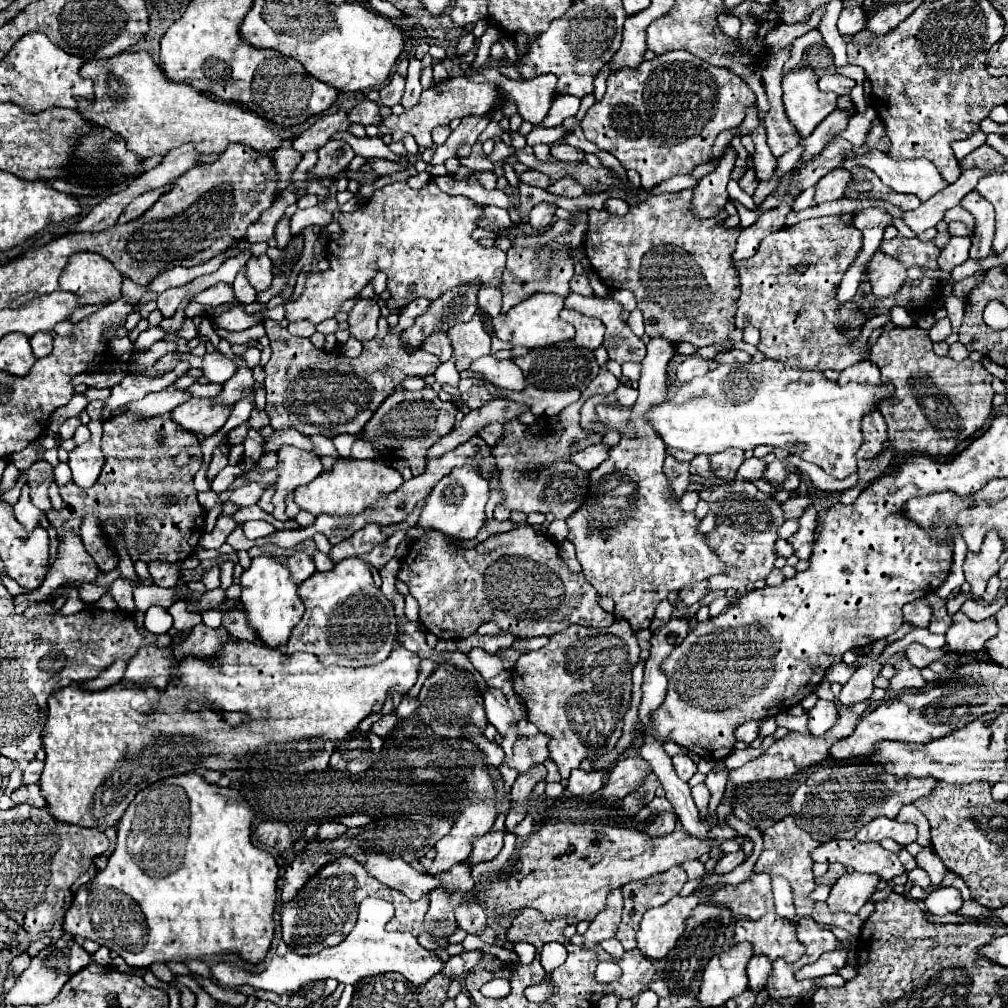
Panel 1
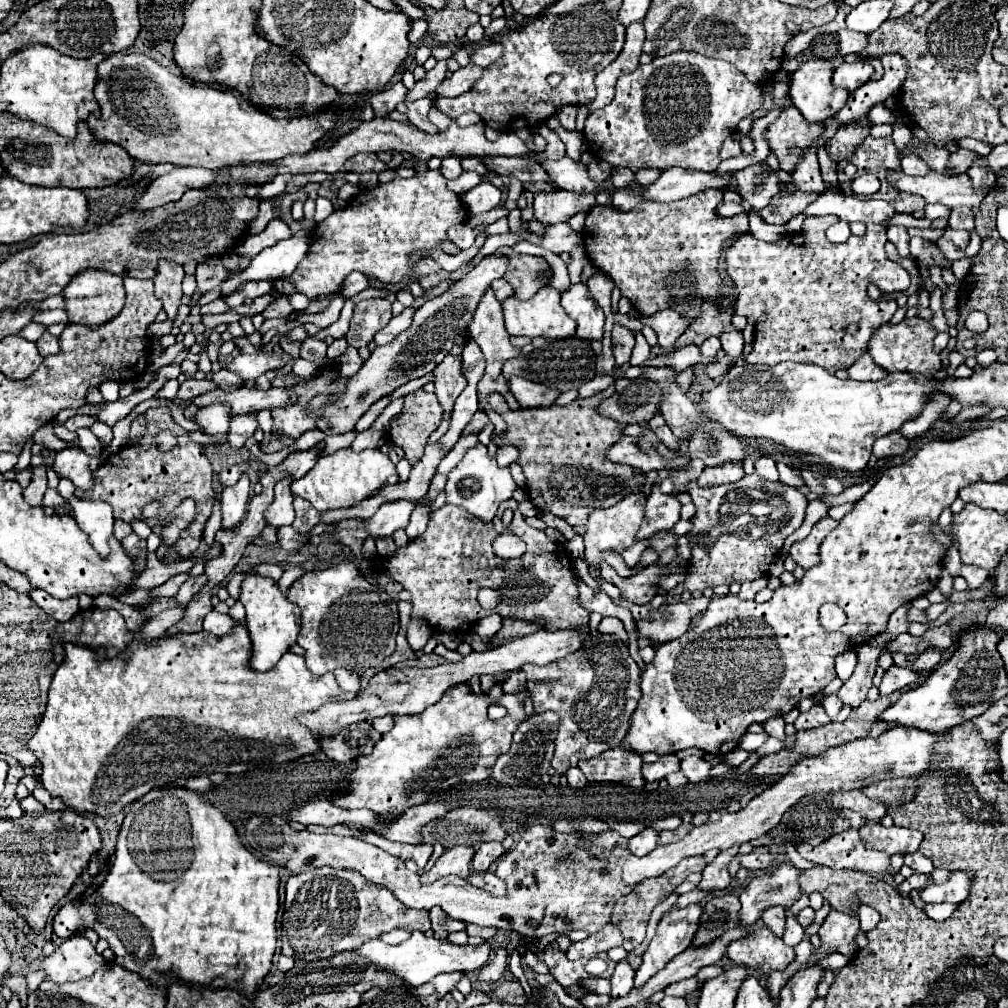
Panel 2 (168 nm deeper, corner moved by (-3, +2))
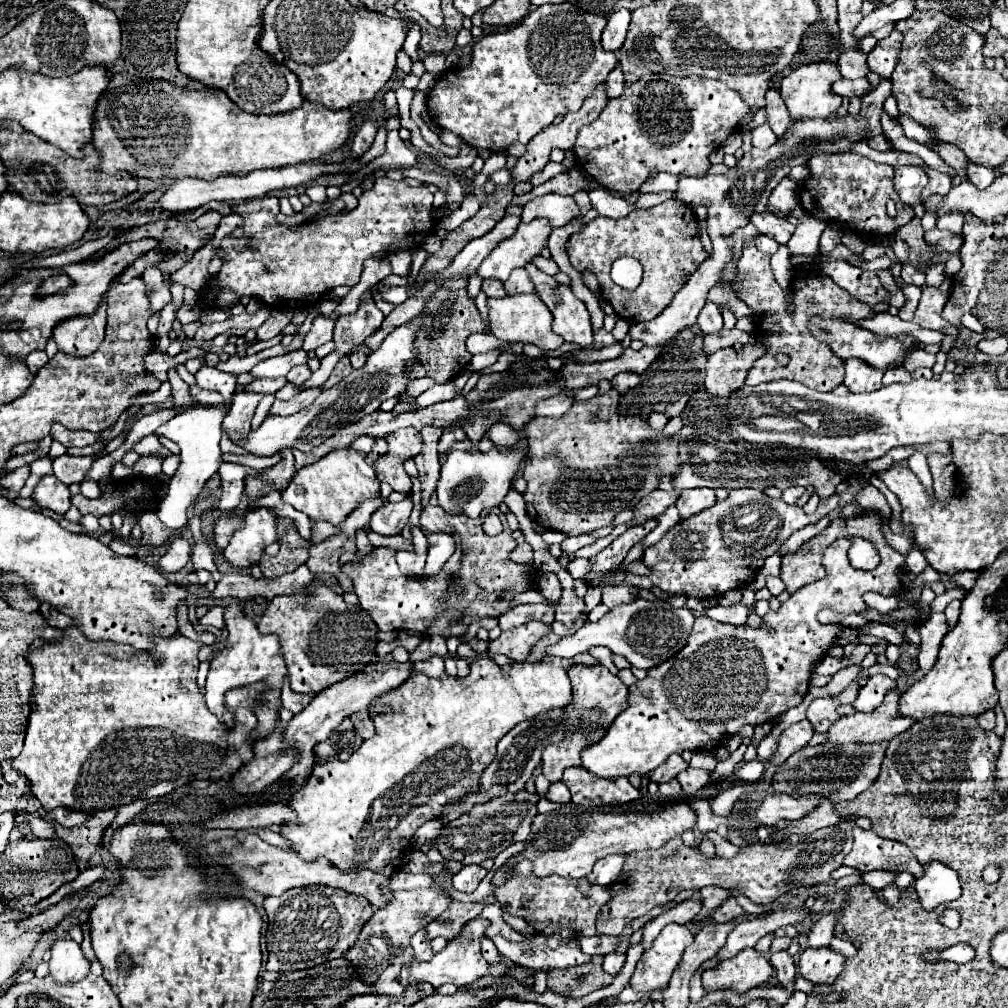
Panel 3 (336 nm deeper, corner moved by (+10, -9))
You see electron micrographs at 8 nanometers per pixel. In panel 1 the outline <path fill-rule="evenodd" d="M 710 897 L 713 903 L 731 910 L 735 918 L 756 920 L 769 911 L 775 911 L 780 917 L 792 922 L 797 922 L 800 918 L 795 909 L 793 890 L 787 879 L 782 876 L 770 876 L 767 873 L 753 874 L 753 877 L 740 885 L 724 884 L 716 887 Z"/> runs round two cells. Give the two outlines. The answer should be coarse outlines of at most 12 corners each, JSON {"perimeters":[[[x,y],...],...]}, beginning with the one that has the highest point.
{"perimeters":[[[771,876],[718,886],[713,903],[735,918],[756,920],[774,911]],[[771,876],[774,911],[797,922],[793,890],[782,876]]]}

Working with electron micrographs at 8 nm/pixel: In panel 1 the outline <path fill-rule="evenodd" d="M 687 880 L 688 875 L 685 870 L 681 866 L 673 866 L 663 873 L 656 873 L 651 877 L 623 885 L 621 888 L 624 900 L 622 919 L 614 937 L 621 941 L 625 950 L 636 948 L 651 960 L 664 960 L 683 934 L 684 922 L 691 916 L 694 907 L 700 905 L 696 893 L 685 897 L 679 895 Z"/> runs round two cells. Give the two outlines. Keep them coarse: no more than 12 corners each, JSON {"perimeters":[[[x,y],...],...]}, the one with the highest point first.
{"perimeters":[[[681,866],[623,885],[614,937],[636,948],[644,913],[679,895]],[[696,893],[676,895],[642,917],[636,949],[664,957],[700,905]]]}

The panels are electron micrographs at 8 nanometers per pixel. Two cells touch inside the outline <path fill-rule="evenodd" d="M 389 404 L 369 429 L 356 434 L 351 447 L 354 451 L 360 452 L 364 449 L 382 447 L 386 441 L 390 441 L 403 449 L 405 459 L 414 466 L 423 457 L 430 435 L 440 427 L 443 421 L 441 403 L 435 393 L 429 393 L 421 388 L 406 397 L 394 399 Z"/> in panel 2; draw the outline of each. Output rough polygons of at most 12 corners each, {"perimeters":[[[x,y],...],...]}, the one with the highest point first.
{"perimeters":[[[436,394],[406,395],[388,441],[414,466],[442,421]],[[394,399],[369,429],[356,434],[354,451],[379,448],[388,441],[391,419],[404,408]]]}

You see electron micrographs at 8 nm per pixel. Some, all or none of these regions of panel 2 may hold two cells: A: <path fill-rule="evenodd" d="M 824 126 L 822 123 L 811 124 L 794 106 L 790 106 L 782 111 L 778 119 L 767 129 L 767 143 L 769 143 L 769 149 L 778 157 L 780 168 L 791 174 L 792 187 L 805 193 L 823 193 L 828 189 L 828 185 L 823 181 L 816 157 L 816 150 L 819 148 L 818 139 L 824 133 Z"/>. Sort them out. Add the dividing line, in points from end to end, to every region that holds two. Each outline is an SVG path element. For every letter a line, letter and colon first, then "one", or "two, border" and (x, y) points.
A: two, border (817, 139), (802, 153), (791, 173)

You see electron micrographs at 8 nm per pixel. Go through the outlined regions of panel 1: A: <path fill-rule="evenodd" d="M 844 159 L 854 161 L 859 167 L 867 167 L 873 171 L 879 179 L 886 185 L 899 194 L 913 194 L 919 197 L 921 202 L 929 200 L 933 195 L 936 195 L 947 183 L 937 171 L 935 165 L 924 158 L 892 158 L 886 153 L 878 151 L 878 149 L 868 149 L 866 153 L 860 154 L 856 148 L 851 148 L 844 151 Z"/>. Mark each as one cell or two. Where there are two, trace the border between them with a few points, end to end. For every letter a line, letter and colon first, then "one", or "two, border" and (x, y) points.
A: one

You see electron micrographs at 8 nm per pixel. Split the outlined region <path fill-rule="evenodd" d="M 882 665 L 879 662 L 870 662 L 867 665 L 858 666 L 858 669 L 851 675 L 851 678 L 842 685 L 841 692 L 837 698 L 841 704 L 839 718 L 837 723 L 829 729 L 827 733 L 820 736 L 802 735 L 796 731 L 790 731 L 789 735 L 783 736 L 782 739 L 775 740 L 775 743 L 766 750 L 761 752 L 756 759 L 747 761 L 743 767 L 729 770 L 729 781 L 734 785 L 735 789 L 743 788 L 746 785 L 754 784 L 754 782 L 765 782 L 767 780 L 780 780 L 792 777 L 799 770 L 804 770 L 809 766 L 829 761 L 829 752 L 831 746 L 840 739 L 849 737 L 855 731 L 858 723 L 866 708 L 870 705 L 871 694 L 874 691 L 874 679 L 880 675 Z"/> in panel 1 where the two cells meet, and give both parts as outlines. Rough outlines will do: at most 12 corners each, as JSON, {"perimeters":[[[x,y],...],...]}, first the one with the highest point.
{"perimeters":[[[882,665],[858,666],[837,701],[849,707],[870,701]],[[869,701],[841,706],[820,736],[789,735],[743,767],[735,789],[792,777],[829,761],[831,746],[855,731]]]}

